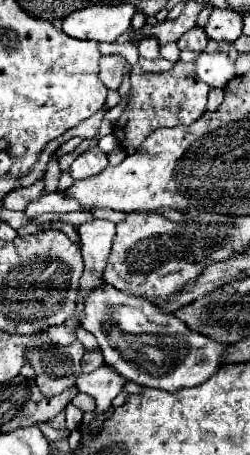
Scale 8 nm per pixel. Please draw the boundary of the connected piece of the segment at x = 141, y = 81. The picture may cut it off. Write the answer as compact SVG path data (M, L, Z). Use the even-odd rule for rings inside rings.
M131 42L123 44L99 43L99 51L102 55L121 54L131 66L130 72L130 101L121 113L113 135L117 137L119 145L123 149L137 149L145 137L159 129L159 127L177 127L177 125L189 125L197 121L205 109L207 109L207 93L209 85L203 83L195 73L195 63L183 63L177 61L171 71L165 73L145 73L139 69L139 54L137 46Z

